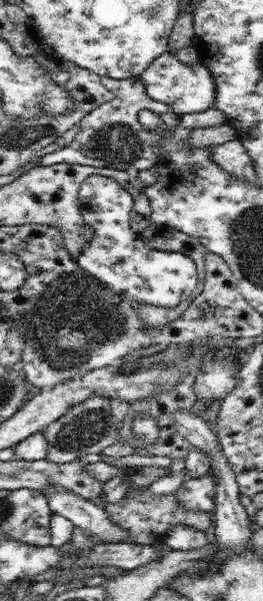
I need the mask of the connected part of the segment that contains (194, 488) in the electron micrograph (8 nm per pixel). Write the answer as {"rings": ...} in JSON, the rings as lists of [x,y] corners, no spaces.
{"rings":[[[210,468],[205,476],[186,478],[179,490],[176,491],[179,504],[190,511],[214,511],[217,490],[216,475]]]}

